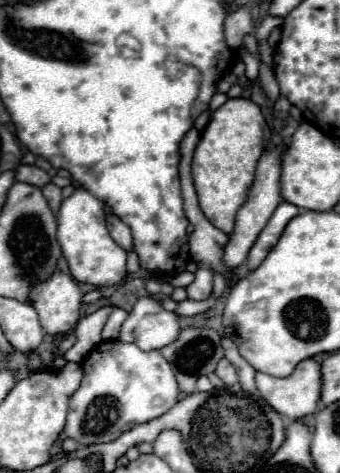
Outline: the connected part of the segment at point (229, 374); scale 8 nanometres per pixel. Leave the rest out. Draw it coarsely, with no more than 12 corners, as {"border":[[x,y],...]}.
{"border":[[219,360],[215,374],[233,386],[237,378],[237,370],[229,360]]}

